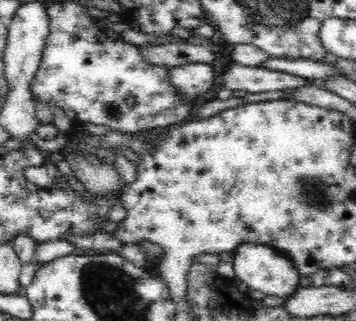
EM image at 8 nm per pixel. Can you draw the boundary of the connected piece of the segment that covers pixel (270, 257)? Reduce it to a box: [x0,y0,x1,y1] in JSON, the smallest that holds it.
[233,244,302,299]

